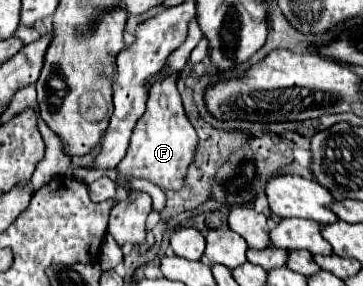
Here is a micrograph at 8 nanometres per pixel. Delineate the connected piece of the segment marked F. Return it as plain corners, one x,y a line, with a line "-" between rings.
171,72
171,74
155,80
155,84
149,92
147,110
141,116
141,120
137,122
137,128
133,130
131,144
129,144
125,158
117,166
121,180
145,178
163,190
181,188
181,184
185,180
185,172
187,172
189,162
193,160
193,152
197,148
197,132
191,126
189,118
185,116
181,96
177,92
177,80
179,80
179,72

